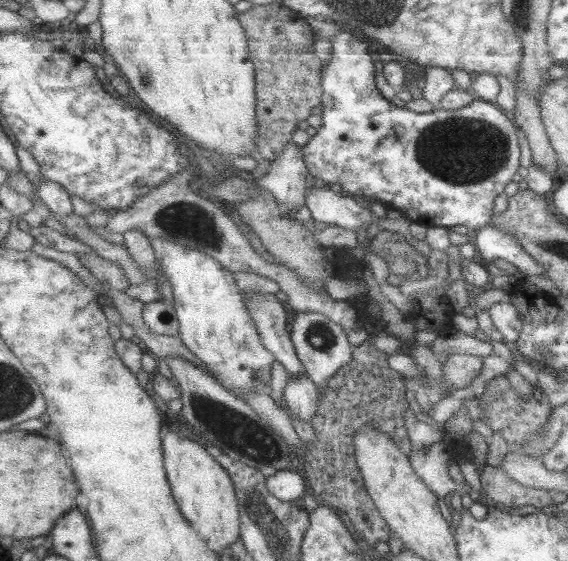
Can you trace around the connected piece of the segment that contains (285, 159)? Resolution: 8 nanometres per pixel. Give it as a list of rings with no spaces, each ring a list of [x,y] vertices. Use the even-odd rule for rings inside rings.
[[[292,141],[263,179],[258,180],[260,186],[278,197],[284,216],[293,217],[295,212],[308,204],[310,170],[304,156],[303,147]]]

